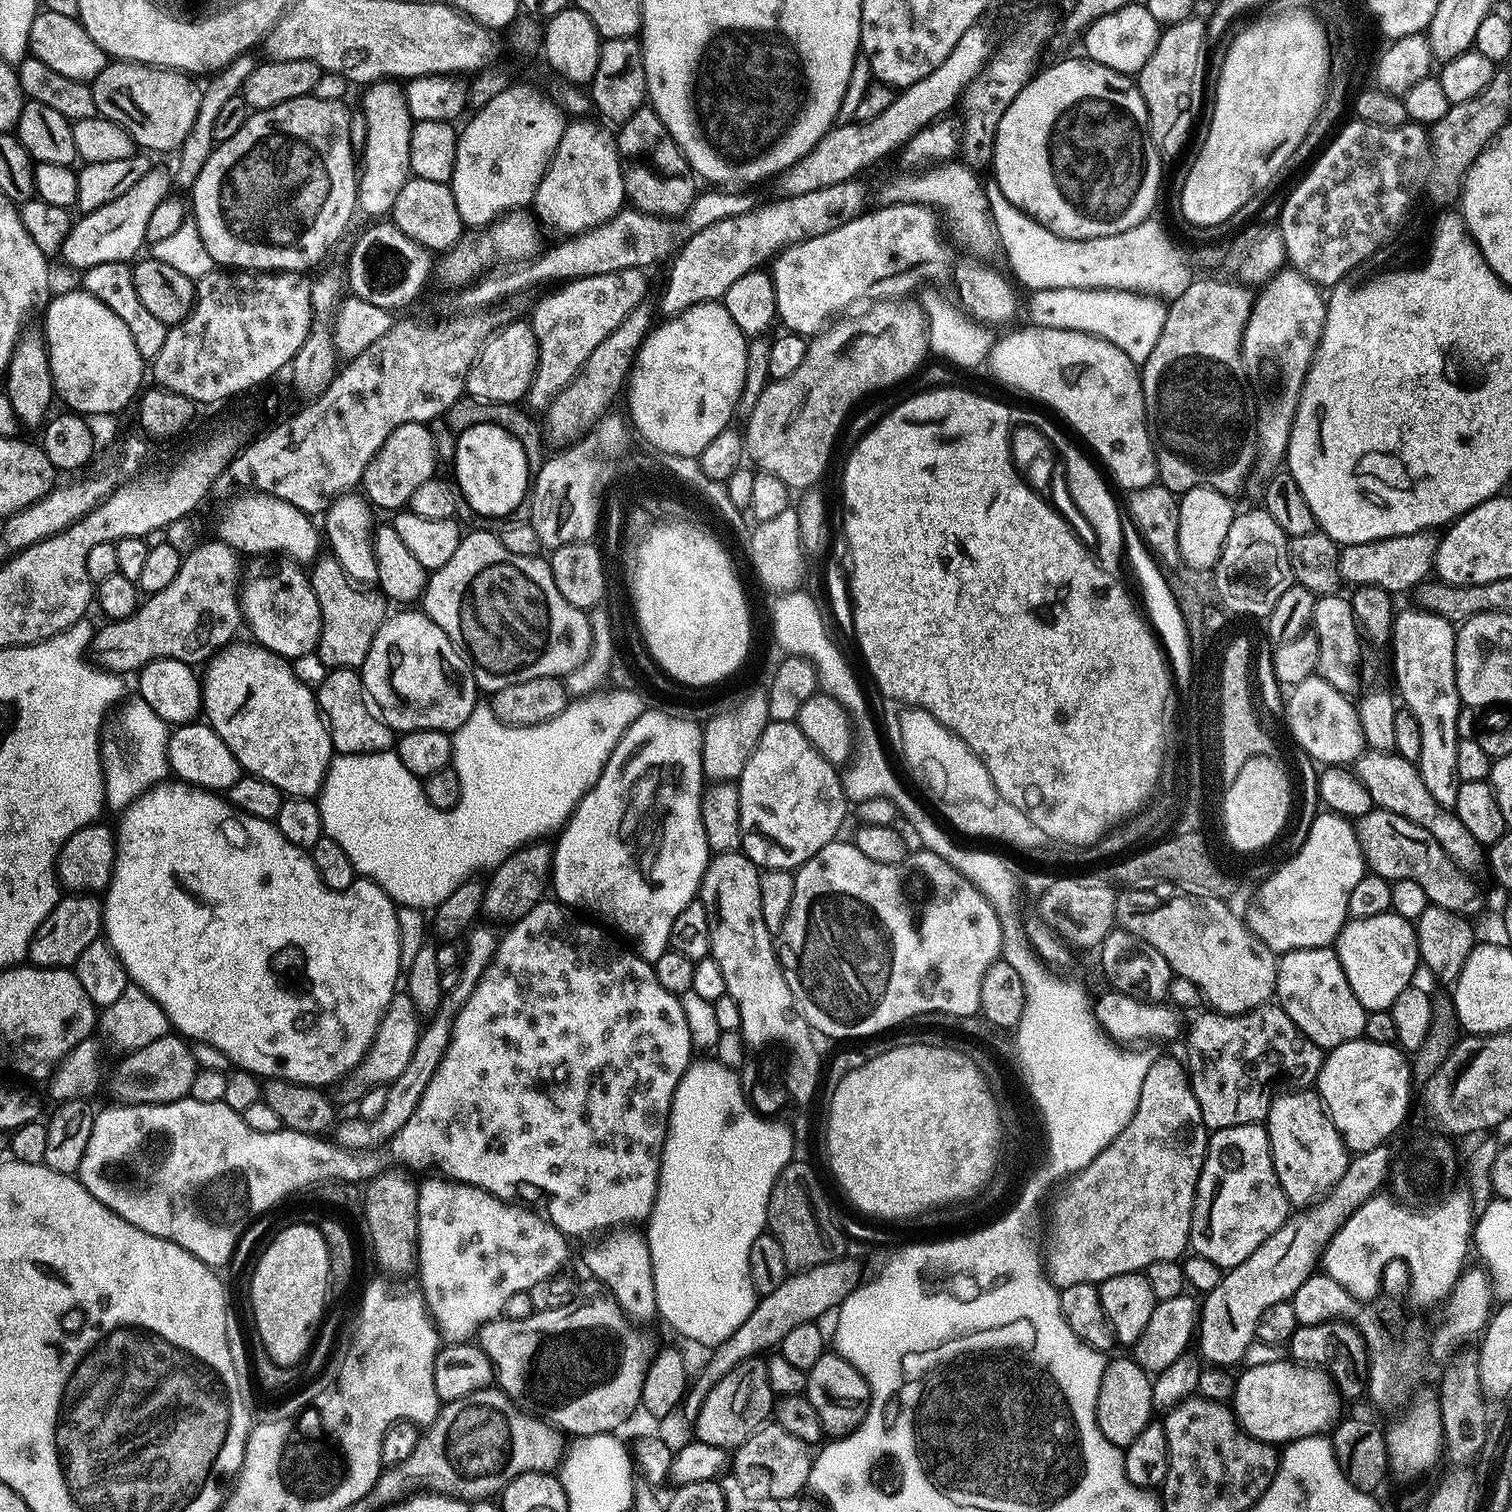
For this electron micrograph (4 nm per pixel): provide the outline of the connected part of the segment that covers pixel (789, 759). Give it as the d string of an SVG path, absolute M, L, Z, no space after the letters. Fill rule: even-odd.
M773 720L763 730L738 777L740 848L760 870L795 870L841 835L844 785L837 765L815 748L790 720Z

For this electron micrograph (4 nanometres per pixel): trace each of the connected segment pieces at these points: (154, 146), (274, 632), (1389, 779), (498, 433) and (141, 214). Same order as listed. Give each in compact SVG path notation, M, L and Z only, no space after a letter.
M131 60L108 62L91 81L94 106L101 117L128 131L137 149L149 153L173 151L188 139L200 109L201 89L192 88L188 80L185 73L171 68L134 64Z
M284 563L288 564L280 564L257 578L256 592L244 592L238 596L238 608L255 643L261 648L269 648L277 656L293 658L313 651L320 636L320 611L309 577L305 573L303 576L295 563Z
M1365 751L1360 759L1355 761L1354 771L1360 781L1368 790L1373 805L1385 808L1387 812L1398 814L1426 830L1436 841L1438 846L1451 858L1457 868L1465 873L1472 874L1476 867L1483 865L1486 860L1485 849L1476 841L1474 834L1462 826L1455 811L1449 810L1445 805L1437 802L1434 794L1426 790L1426 782L1422 782L1420 769L1415 763L1395 752Z
M479 424L456 436L454 465L459 495L480 516L508 516L525 503L530 492L530 458L502 426Z
M149 170L145 176L142 178L138 178L138 182L134 182L134 186L130 186L130 190L126 190L126 194L122 194L118 198L114 198L113 201L106 202L105 205L101 206L101 208L94 209L92 212L84 212L79 219L75 221L72 225L72 229L70 230L70 234L66 238L66 242L64 243L64 247L62 249L62 257L64 256L64 260L69 264L72 268L77 268L77 270L83 270L85 268L89 268L90 266L96 266L101 264L102 262L128 262L131 261L131 256L135 254L136 251L139 250L140 247L145 247L146 241L144 239L144 234L146 232L146 222L150 222L150 214L154 214L154 210L160 205L161 201L166 198L166 195L169 193L168 189L168 180L170 184L170 176L168 176L164 172L156 172L156 170Z

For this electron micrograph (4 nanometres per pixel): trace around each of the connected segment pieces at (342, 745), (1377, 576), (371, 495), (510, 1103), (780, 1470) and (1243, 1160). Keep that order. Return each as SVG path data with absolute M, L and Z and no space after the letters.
M334 668L327 675L320 685L315 685L314 695L333 749L345 756L389 751L394 744L394 733L372 711L364 695L364 683L360 681L359 671L355 668Z
M1432 530L1391 536L1369 544L1350 544L1340 552L1340 575L1347 583L1349 580L1349 585L1352 586L1378 584L1393 594L1404 592L1407 588L1409 591L1429 579L1436 563L1437 545L1437 533Z
M415 423L398 426L368 457L362 475L363 495L373 509L403 509L408 501L408 495L422 482L433 479L435 472L432 471L435 470L436 464L438 465L436 442L429 425L427 423Z
M549 898L549 900L543 900L544 899L541 899L539 902L533 903L532 907L521 915L524 917L522 917L504 937L502 935L499 937L495 951L491 955L491 959L484 965L484 970L475 983L471 985L473 988L472 993L468 996L468 1001L461 1006L460 1012L458 1008L458 1011L453 1015L452 1034L448 1038L448 1048L444 1052L444 1057L440 1060L440 1065L433 1071L432 1077L428 1079L427 1084L430 1085L430 1090L426 1090L428 1091L426 1098L420 1098L420 1100L422 1102L422 1108L424 1108L426 1112L430 1112L430 1116L436 1116L436 1114L438 1114L438 1116L444 1116L446 1120L450 1120L450 1118L462 1114L462 1116L460 1116L460 1124L462 1124L462 1126L472 1124L472 1134L470 1134L470 1132L468 1132L468 1134L460 1134L462 1138L460 1138L458 1146L462 1146L462 1152L450 1152L450 1154L444 1158L444 1162L442 1162L442 1166L446 1166L446 1171L444 1171L443 1175L447 1177L447 1179L459 1180L462 1184L472 1184L475 1188L493 1192L495 1196L501 1198L515 1197L512 1195L515 1194L516 1188L521 1188L528 1196L549 1196L548 1212L546 1211L548 1223L551 1224L557 1232L563 1234L565 1237L571 1238L571 1236L582 1236L586 1232L590 1232L596 1228L604 1228L600 1230L606 1230L611 1226L620 1226L623 1225L620 1223L626 1220L647 1221L648 1213L652 1211L652 1202L656 1196L656 1181L658 1179L658 1160L654 1155L658 1148L658 1132L656 1136L656 1127L658 1127L659 1124L661 1127L662 1117L667 1113L670 1107L672 1090L676 1086L676 1081L680 1079L681 1073L688 1069L689 1063L693 1059L692 1055L694 1055L694 1049L692 1046L692 1039L690 1038L690 1032L684 1018L684 1007L673 993L665 991L654 978L649 979L648 988L644 988L643 982L640 981L639 974L632 969L631 962L624 957L623 950L615 948L615 946L612 945L611 938L607 936L609 933L605 931L603 927L600 927L601 929L595 928L594 925L587 924L584 920L579 920L579 918L584 918L573 914L565 905L557 902L555 899Z
M768 1426L757 1427L756 1431L749 1436L748 1441L735 1449L733 1456L736 1457L733 1460L731 1457L730 1460L730 1468L732 1464L732 1475L730 1476L749 1496L786 1502L791 1496L798 1495L802 1490L805 1491L808 1483L808 1471L812 1468L813 1457L810 1455L809 1445L805 1444L803 1440L794 1438L789 1432L782 1431L775 1426L764 1427Z
M1263 1123L1235 1124L1229 1128L1217 1127L1215 1131L1209 1135L1208 1146L1204 1149L1204 1164L1196 1183L1188 1242L1195 1255L1210 1258L1210 1262L1227 1270L1246 1262L1246 1258L1250 1258L1250 1254L1254 1254L1254 1250L1258 1250L1258 1246L1262 1246L1262 1242L1266 1242L1266 1238L1284 1224L1290 1215L1290 1201L1278 1182L1268 1130Z

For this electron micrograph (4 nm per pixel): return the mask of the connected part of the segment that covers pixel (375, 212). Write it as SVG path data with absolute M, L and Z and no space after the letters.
M383 78L365 87L364 91L364 147L362 171L358 176L358 206L370 216L380 218L391 213L398 190L410 178L410 134L413 118L408 112L408 97L395 79Z

